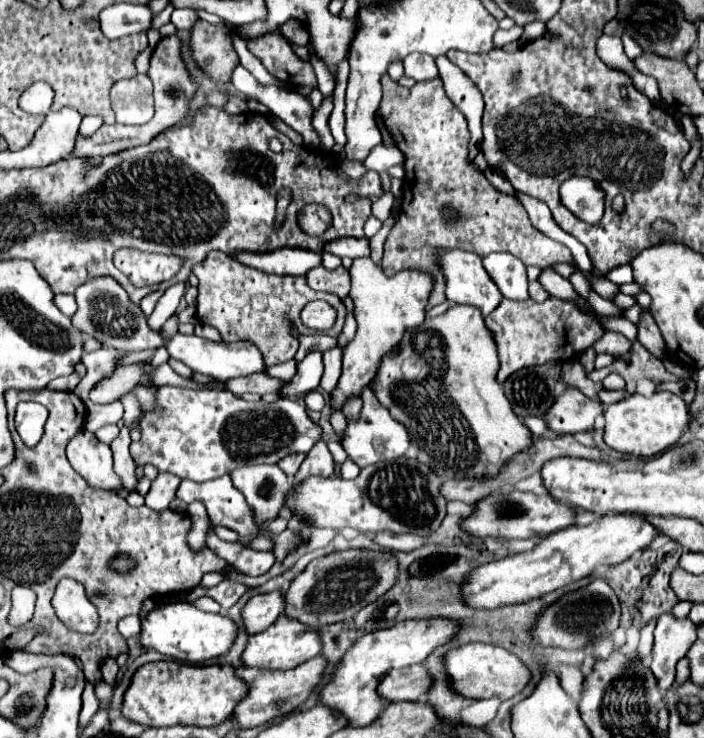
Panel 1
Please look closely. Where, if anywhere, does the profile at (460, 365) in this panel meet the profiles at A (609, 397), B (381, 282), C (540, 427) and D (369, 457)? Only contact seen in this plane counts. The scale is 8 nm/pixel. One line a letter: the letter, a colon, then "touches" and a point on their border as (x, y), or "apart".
A: apart
B: touches (392, 347)
C: touches (527, 427)
D: touches (390, 413)

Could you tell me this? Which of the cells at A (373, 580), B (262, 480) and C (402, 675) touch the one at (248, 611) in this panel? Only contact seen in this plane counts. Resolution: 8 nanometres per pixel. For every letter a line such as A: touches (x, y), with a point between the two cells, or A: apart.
A: touches (283, 602)
B: apart
C: apart

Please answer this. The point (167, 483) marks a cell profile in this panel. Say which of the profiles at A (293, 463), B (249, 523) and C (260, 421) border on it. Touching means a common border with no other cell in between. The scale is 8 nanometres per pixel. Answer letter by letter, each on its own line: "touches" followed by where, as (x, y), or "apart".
A: apart
B: touches (177, 488)
C: touches (173, 473)

